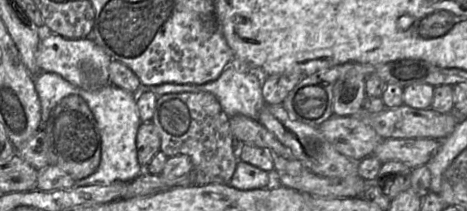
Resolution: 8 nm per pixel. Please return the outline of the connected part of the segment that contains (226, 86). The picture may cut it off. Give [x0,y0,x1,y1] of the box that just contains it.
[143,65,266,121]

